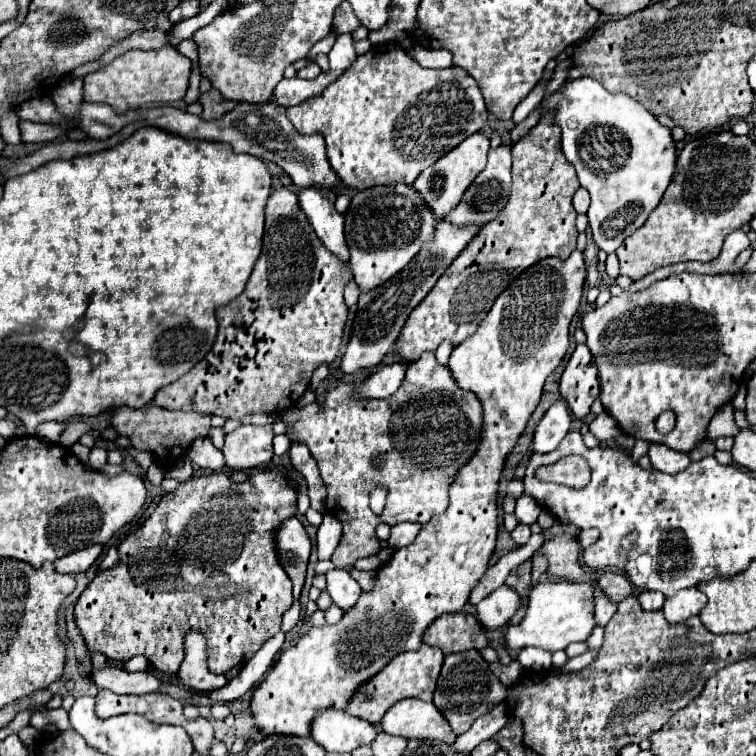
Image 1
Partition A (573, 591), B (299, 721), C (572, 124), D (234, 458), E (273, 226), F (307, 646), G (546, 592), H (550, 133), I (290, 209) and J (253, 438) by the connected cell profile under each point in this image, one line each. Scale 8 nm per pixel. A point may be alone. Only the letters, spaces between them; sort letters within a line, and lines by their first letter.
A G
B F
C
D J
E I
H

